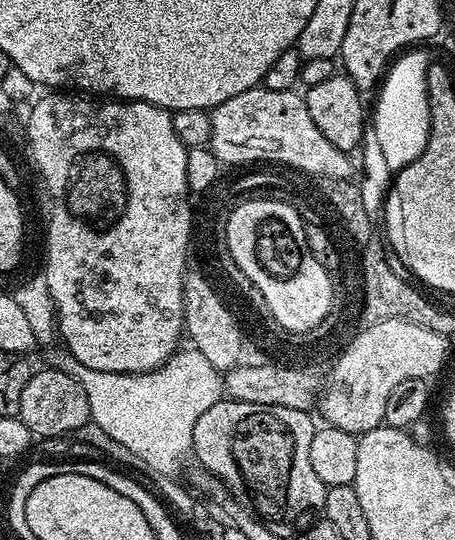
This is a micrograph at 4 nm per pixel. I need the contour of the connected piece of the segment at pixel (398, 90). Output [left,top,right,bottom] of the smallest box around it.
[371,48,431,170]

